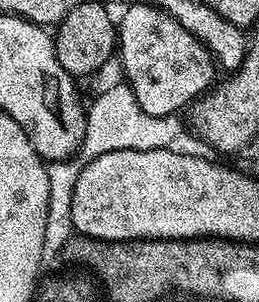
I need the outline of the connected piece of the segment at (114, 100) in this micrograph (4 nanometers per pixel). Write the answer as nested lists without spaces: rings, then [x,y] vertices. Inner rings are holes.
[[[126,83],[116,84],[106,89],[92,104],[87,107],[85,118],[87,120],[86,132],[83,142],[72,156],[70,170],[82,172],[86,164],[114,151],[150,151],[169,149],[182,130],[181,117],[177,114],[168,114],[166,117],[151,116],[142,111],[133,94],[132,87]]]

